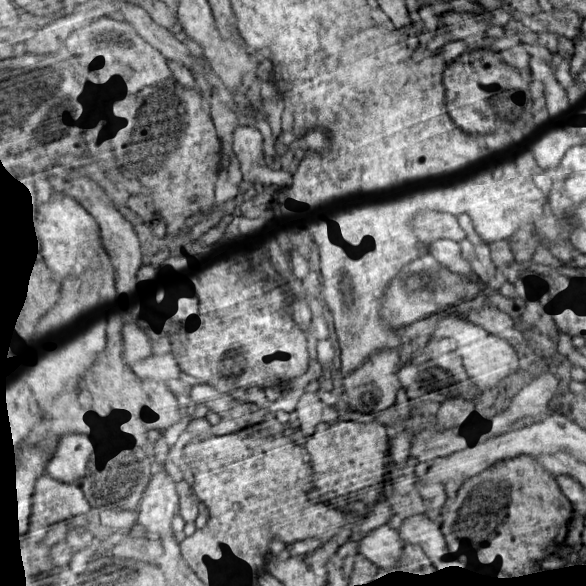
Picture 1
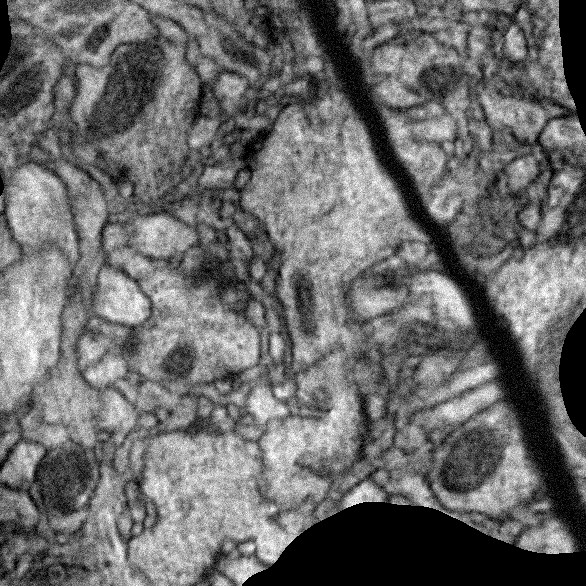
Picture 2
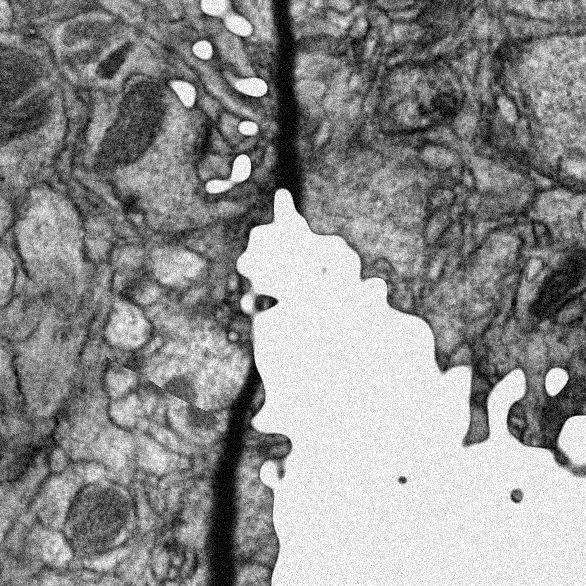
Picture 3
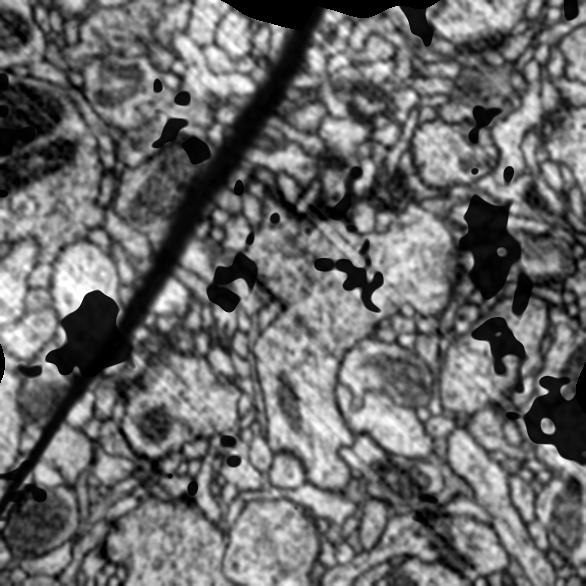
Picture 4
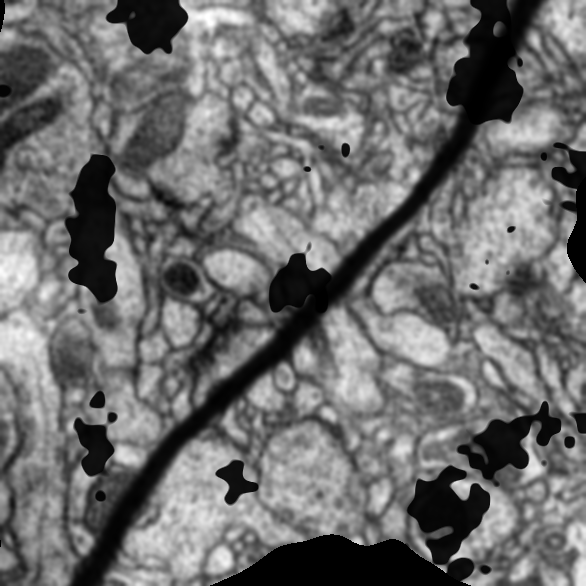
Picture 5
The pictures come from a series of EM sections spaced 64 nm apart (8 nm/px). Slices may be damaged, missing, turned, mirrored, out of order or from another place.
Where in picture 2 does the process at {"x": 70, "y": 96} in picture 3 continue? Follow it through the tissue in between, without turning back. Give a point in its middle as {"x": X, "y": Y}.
{"x": 64, "y": 89}

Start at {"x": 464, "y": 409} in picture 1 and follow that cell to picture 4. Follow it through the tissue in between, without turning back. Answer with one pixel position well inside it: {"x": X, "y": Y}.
{"x": 374, "y": 523}

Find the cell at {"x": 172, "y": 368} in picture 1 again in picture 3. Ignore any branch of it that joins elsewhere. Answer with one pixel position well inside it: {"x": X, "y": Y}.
{"x": 125, "y": 412}

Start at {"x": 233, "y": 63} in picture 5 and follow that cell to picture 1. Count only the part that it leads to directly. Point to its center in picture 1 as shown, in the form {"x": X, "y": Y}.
{"x": 180, "y": 73}

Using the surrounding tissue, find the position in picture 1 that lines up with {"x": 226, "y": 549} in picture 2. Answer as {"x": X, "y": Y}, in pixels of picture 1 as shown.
{"x": 275, "y": 550}

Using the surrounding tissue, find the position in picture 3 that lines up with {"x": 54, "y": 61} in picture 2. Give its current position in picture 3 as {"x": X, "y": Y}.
{"x": 70, "y": 83}

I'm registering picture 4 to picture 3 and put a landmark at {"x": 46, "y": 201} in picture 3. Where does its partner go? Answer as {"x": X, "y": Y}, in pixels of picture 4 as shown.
{"x": 80, "y": 244}

